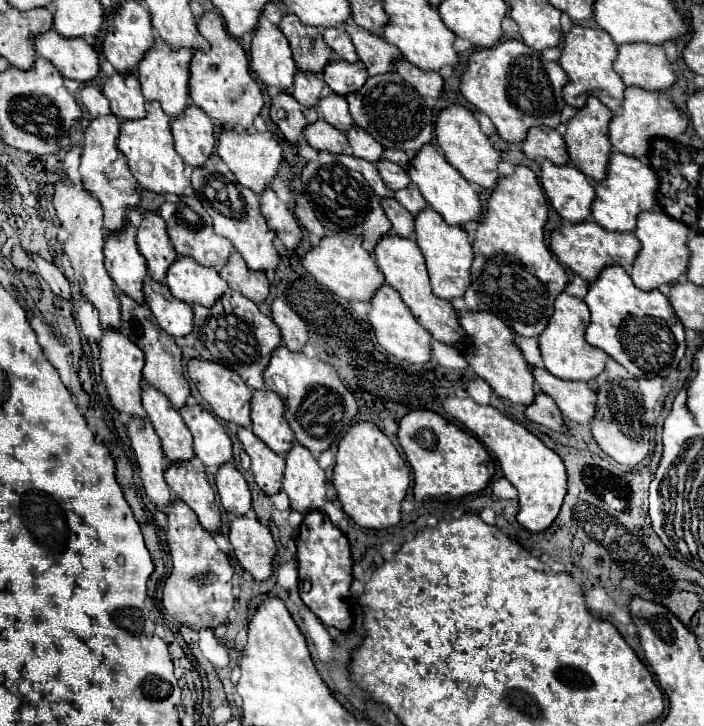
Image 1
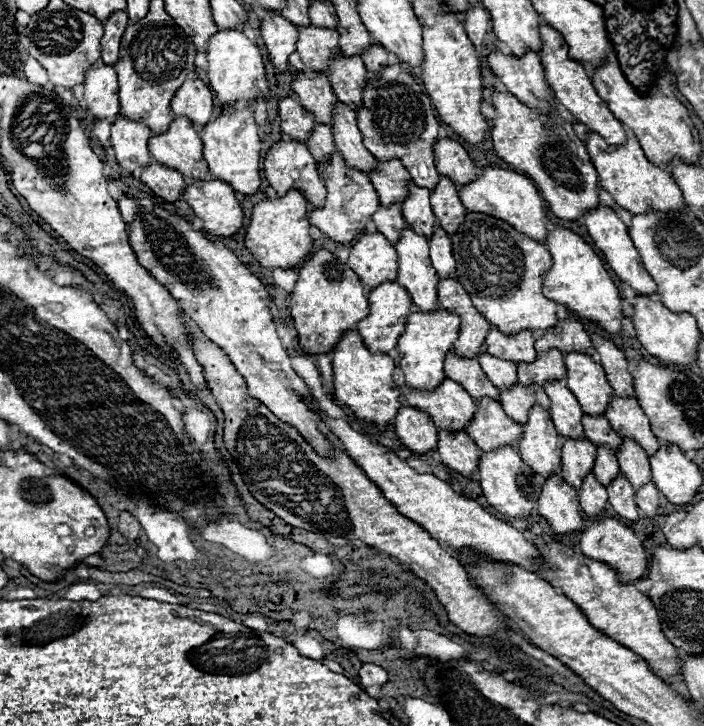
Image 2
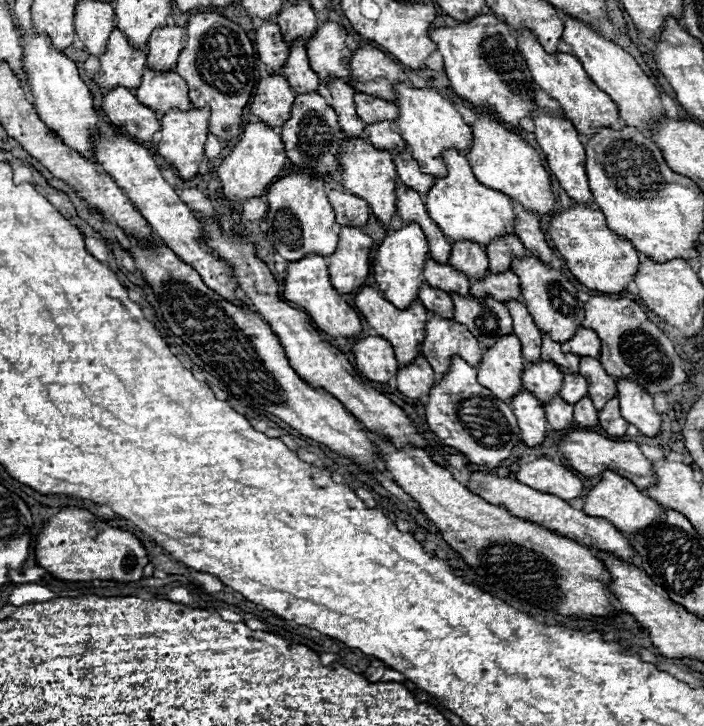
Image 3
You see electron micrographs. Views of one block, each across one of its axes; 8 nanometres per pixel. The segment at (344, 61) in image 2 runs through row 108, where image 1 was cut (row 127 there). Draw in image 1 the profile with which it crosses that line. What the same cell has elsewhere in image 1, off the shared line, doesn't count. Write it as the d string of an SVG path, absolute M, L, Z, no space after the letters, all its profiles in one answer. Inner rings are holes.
M352 126L348 132L348 142L350 142L352 154L356 158L362 158L362 160L368 160L374 164L382 160L384 148L372 136L366 136L366 132L362 132L362 128Z

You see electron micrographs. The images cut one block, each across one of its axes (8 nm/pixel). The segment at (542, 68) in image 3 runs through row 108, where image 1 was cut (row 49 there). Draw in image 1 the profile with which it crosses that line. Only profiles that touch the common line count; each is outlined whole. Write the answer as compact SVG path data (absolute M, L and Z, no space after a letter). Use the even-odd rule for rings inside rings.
M574 26L570 30L570 34L564 36L564 48L562 48L562 56L560 56L560 66L566 70L566 74L570 78L570 84L566 86L566 90L562 90L566 104L570 104L574 108L582 108L586 104L588 96L596 96L612 112L618 112L622 108L626 86L624 86L622 78L614 72L614 66L612 66L616 56L618 56L618 46L604 30Z

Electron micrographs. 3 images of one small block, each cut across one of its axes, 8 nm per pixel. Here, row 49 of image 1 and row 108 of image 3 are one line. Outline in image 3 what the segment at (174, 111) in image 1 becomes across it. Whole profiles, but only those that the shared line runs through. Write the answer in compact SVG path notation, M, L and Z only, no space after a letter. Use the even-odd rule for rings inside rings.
M144 68L142 82L136 88L136 98L158 114L168 112L170 108L190 108L188 86L174 70L156 72Z

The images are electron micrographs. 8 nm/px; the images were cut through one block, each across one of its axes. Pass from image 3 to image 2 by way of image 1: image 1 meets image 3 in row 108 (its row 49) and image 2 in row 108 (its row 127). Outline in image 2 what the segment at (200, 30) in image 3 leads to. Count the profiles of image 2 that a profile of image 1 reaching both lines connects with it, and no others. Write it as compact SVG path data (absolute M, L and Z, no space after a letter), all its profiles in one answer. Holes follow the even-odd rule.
M240 104L238 110L236 108L224 110L218 118L214 118L204 126L200 138L204 142L204 158L214 178L228 182L236 192L246 196L254 194L260 188L260 174L258 174L260 138L250 104Z

